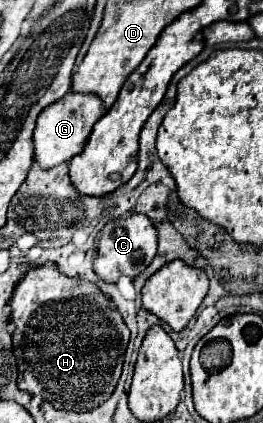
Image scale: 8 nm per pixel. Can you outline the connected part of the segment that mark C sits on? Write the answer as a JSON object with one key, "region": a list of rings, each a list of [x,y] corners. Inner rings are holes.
{"region":[[[132,213],[128,217],[108,221],[100,231],[98,249],[94,253],[94,271],[106,283],[116,283],[120,275],[136,277],[150,265],[156,255],[156,247],[156,227],[148,217]]]}

